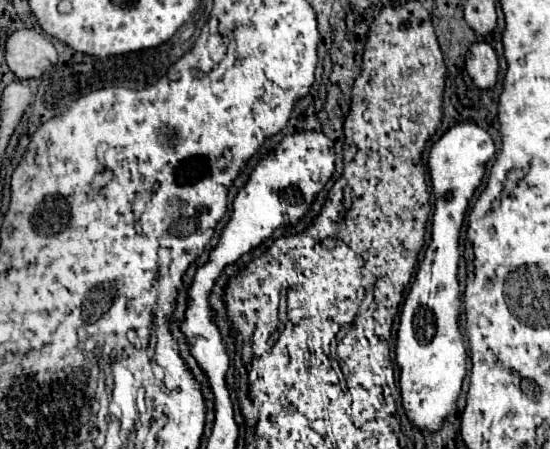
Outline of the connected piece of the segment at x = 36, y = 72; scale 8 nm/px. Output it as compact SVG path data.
M23 28L13 32L5 42L5 60L9 70L19 78L37 78L57 62L55 46L37 30Z

